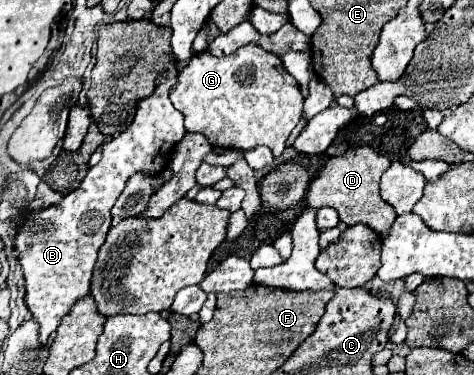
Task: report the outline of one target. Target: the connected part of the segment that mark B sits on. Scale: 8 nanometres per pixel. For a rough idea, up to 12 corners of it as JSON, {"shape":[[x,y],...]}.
{"shape":[[164,79],[16,251],[42,343],[88,295],[110,209],[160,173],[184,117]]}

